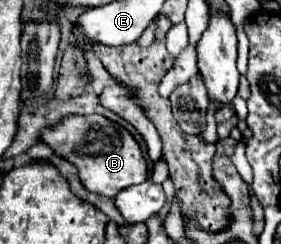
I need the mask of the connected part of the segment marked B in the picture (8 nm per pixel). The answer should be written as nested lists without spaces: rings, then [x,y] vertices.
[[[66,115],[56,125],[44,127],[40,131],[40,141],[78,169],[80,183],[90,193],[114,197],[118,191],[148,179],[148,163],[140,145],[124,127],[102,115]]]

